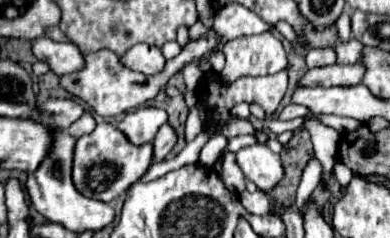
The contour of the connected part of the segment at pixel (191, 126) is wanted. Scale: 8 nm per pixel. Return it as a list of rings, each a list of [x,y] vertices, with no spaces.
[[[191,107],[189,109],[189,115],[187,115],[187,123],[185,123],[185,141],[193,141],[199,133],[203,131],[203,123],[199,119],[199,111],[197,107]]]

